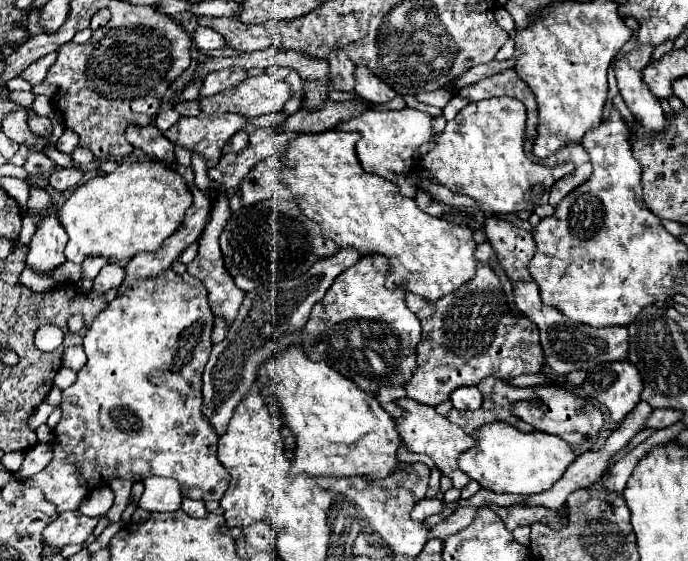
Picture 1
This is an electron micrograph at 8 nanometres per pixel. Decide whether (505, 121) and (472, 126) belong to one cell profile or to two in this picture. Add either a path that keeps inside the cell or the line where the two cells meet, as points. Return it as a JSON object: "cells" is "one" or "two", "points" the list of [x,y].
{"cells":"one","points":[[498,136],[478,137]]}

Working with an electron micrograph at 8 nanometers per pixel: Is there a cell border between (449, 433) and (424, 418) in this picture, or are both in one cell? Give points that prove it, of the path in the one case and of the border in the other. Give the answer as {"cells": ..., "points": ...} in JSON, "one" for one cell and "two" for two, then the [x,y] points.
{"cells":"one","points":[[433,432]]}

